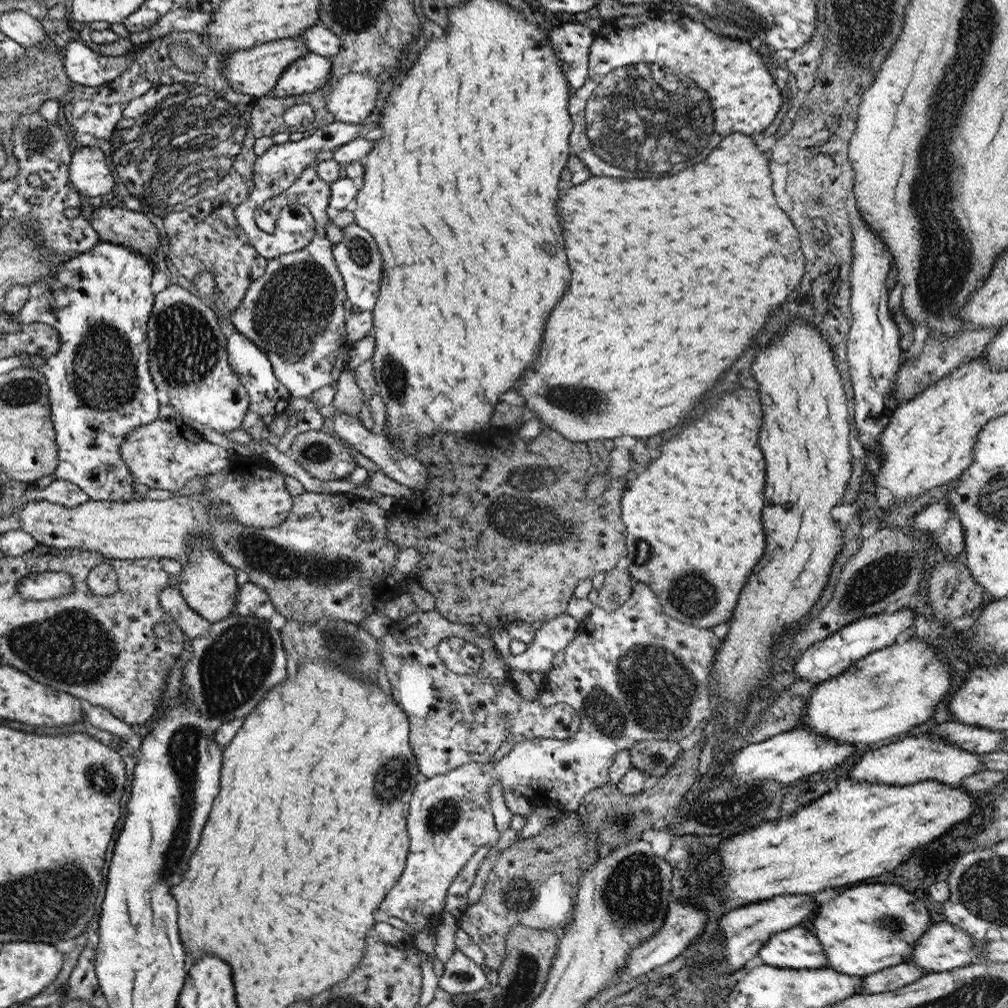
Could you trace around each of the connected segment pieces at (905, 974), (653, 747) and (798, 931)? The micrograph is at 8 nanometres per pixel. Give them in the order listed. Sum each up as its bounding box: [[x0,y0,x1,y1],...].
[[862,962,926,994],[630,740,681,778],[760,928,826,968]]

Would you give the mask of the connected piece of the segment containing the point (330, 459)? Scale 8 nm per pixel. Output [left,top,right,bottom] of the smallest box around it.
[287,431,357,481]

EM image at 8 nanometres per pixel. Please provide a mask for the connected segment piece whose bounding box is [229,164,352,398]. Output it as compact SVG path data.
M313 164L307 166L290 189L262 204L254 211L255 224L263 232L271 234L275 230L279 212L284 207L306 206L315 218L315 236L300 250L267 259L264 274L250 284L245 298L230 313L229 322L236 327L238 332L266 353L276 378L290 391L292 398L308 398L320 388L337 383L342 371L349 368L349 350L352 343L347 338L346 317L349 309L346 308L344 280L342 280L333 257L332 242L326 236L326 223L330 219L326 214L326 208L329 206L330 194L329 184L317 176L315 164Z

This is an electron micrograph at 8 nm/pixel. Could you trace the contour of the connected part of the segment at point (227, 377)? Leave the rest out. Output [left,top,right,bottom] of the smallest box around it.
[148,284,249,432]

